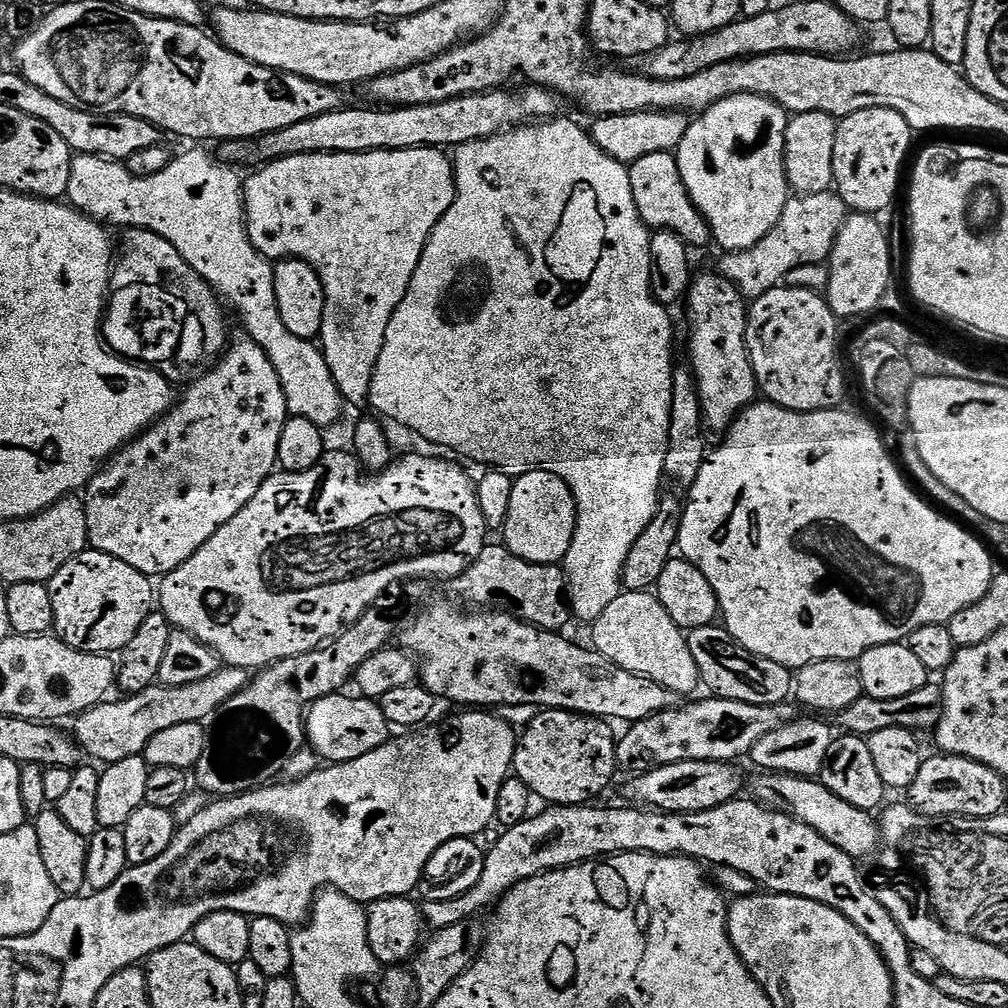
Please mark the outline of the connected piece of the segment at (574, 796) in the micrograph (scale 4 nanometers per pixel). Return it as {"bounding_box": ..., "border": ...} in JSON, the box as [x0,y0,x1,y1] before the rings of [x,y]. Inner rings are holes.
{"bounding_box":[514,710,618,806],"border":[[[540,710],[535,713],[532,725],[519,737],[514,761],[515,779],[526,782],[530,790],[541,801],[549,800],[552,806],[566,804],[587,805],[595,796],[600,796],[608,788],[612,775],[618,772],[616,762],[617,737],[603,719],[595,716],[581,716],[579,712],[561,712],[559,710]]]}

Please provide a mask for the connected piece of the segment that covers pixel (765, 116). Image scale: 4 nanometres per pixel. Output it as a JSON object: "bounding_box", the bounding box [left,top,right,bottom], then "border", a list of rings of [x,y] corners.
{"bounding_box":[674,92,790,252],"border":[[[738,92],[714,102],[697,116],[700,117],[689,123],[682,142],[674,150],[682,182],[694,206],[708,221],[712,240],[720,243],[724,252],[746,250],[770,234],[790,199],[790,185],[784,165],[784,135],[790,119],[789,113],[769,96]]]}

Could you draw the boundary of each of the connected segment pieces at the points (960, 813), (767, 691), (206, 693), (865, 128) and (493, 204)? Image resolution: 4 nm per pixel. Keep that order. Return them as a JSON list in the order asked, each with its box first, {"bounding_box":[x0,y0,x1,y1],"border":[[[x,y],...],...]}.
[{"bounding_box":[906,754,1005,820],"border":[[[935,754],[928,756],[918,772],[918,778],[907,789],[906,800],[911,808],[933,818],[971,818],[991,820],[1003,813],[1005,777],[992,768],[966,760],[961,756]]]},{"bounding_box":[687,624,794,706],"border":[[[711,624],[701,628],[691,629],[687,633],[690,654],[694,654],[694,662],[700,671],[703,687],[709,688],[713,697],[721,700],[733,700],[734,702],[746,702],[750,706],[774,706],[783,704],[793,695],[794,672],[793,669],[782,666],[770,658],[755,656],[750,650],[746,650],[740,643],[728,633],[723,626]]]},{"bounding_box":[74,666,249,765],"border":[[[220,666],[214,674],[210,674],[210,678],[196,682],[194,686],[153,686],[136,695],[128,694],[120,698],[124,700],[118,701],[117,704],[105,702],[75,717],[74,739],[87,755],[89,752],[94,759],[101,760],[101,765],[122,762],[124,758],[141,755],[150,740],[156,734],[162,734],[164,730],[186,723],[198,724],[207,721],[207,716],[215,717],[220,707],[230,702],[249,681],[249,669]]]},{"bounding_box":[833,108,914,214],"border":[[[867,108],[843,117],[836,125],[833,178],[835,191],[856,214],[881,214],[896,200],[900,171],[914,133],[898,110]]]},{"bounding_box":[368,118,674,622],"border":[[[549,118],[543,122],[528,122],[523,126],[497,132],[495,135],[487,136],[481,140],[471,140],[455,149],[456,197],[450,206],[450,210],[446,210],[444,217],[434,226],[426,246],[422,250],[418,270],[414,270],[414,276],[406,290],[406,298],[402,298],[398,310],[394,310],[394,318],[390,318],[390,326],[386,326],[386,338],[382,346],[382,354],[378,354],[378,366],[374,370],[374,378],[372,379],[368,398],[371,407],[374,406],[381,412],[381,414],[379,413],[381,417],[389,416],[390,419],[397,420],[402,427],[409,428],[410,431],[417,432],[420,436],[425,436],[432,444],[441,444],[444,448],[457,448],[466,459],[477,460],[480,464],[488,464],[484,466],[491,466],[496,470],[524,470],[529,466],[555,466],[559,469],[567,477],[569,486],[572,487],[578,509],[572,545],[562,561],[562,567],[568,573],[568,590],[572,614],[577,621],[580,619],[595,622],[602,614],[602,610],[606,610],[606,606],[610,606],[610,602],[614,602],[614,598],[620,595],[622,591],[621,576],[627,556],[639,536],[654,519],[656,509],[660,504],[662,495],[660,480],[665,479],[664,467],[666,466],[668,435],[670,434],[670,402],[672,401],[672,374],[674,371],[674,363],[672,364],[672,316],[668,313],[671,311],[652,296],[652,255],[650,254],[652,232],[640,216],[638,206],[634,204],[634,190],[630,184],[630,174],[628,173],[629,165],[622,163],[621,160],[610,158],[610,154],[600,149],[592,141],[587,127],[579,128],[572,120],[560,119]]]}]

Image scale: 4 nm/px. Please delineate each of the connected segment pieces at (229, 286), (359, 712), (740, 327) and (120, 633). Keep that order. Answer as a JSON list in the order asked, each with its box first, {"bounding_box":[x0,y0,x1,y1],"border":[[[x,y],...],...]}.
[{"bounding_box":[66,152,346,430],"border":[[[184,152],[181,156],[177,155],[161,172],[149,176],[135,175],[127,163],[109,160],[107,156],[76,154],[73,155],[70,166],[70,186],[66,200],[73,208],[78,208],[101,222],[143,228],[166,238],[166,242],[170,242],[170,246],[174,246],[174,250],[182,254],[189,268],[197,271],[216,292],[222,294],[229,305],[232,303],[240,311],[248,330],[247,337],[268,353],[282,382],[289,413],[310,418],[310,422],[317,424],[321,430],[328,430],[339,418],[340,411],[346,408],[346,401],[341,396],[334,382],[334,374],[330,374],[330,366],[326,366],[326,358],[319,347],[313,341],[303,340],[298,334],[292,334],[286,328],[286,322],[282,322],[282,314],[278,312],[278,294],[274,292],[276,270],[273,261],[267,260],[248,237],[248,226],[244,223],[244,180],[236,172],[239,171],[233,165],[216,158],[211,160],[204,152]]]},{"bounding_box":[305,692,392,765],"border":[[[342,692],[326,695],[315,701],[306,712],[305,737],[309,747],[329,765],[345,764],[355,758],[376,750],[378,746],[388,743],[392,727],[377,701],[367,697],[354,696]]]},{"bounding_box":[686,272,758,434],"border":[[[704,272],[701,276],[699,273],[688,289],[686,305],[688,320],[692,323],[688,356],[692,359],[690,367],[700,392],[705,429],[709,433],[724,434],[732,427],[732,421],[757,399],[758,385],[744,341],[748,321],[746,301],[736,285],[725,276],[712,272]]]},{"bounding_box":[47,550,154,654],"border":[[[85,550],[70,558],[47,581],[50,602],[54,606],[54,632],[62,643],[79,652],[116,654],[127,649],[145,618],[154,608],[154,584],[134,566],[126,566],[118,558],[105,552]]]}]

